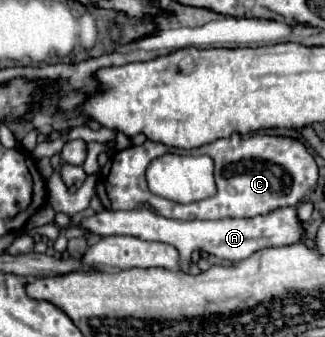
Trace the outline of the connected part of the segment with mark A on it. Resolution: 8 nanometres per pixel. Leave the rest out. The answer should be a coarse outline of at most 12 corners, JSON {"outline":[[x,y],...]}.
{"outline":[[295,206],[255,218],[169,220],[149,208],[81,220],[99,236],[167,242],[239,262],[305,242]]}

